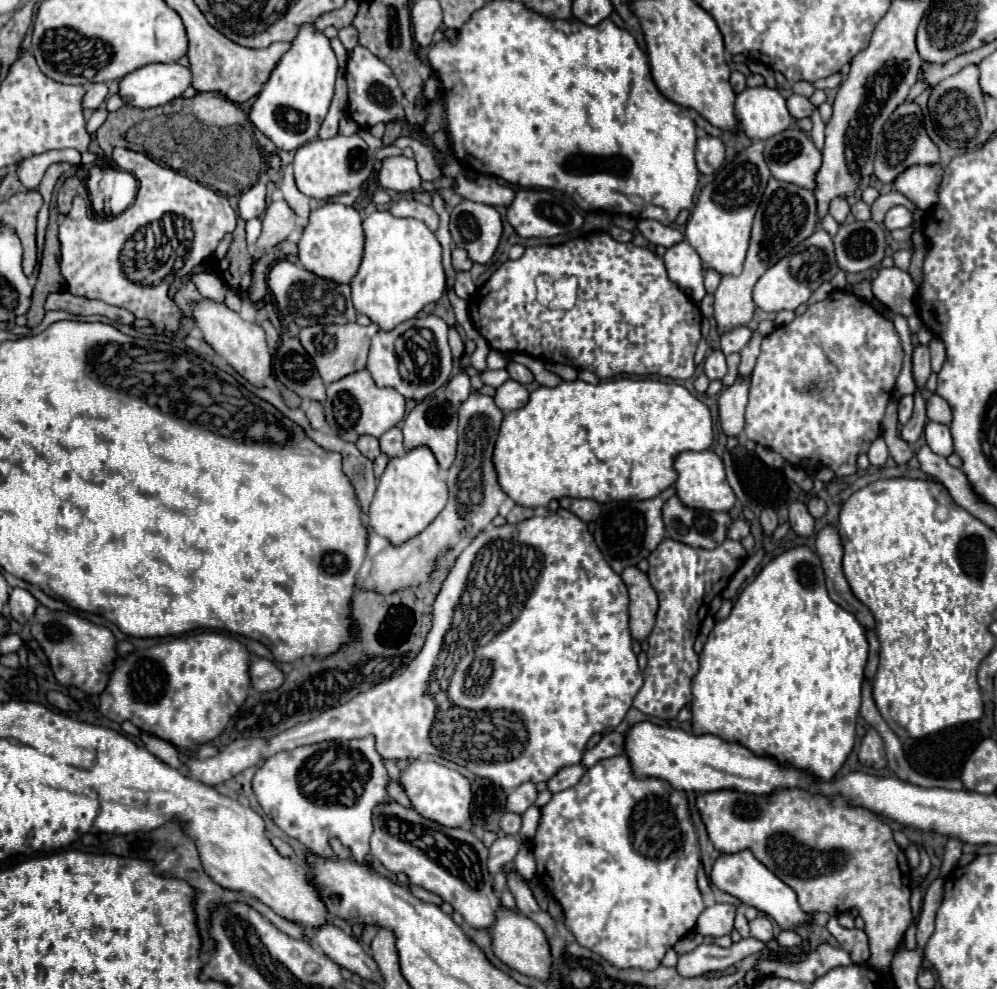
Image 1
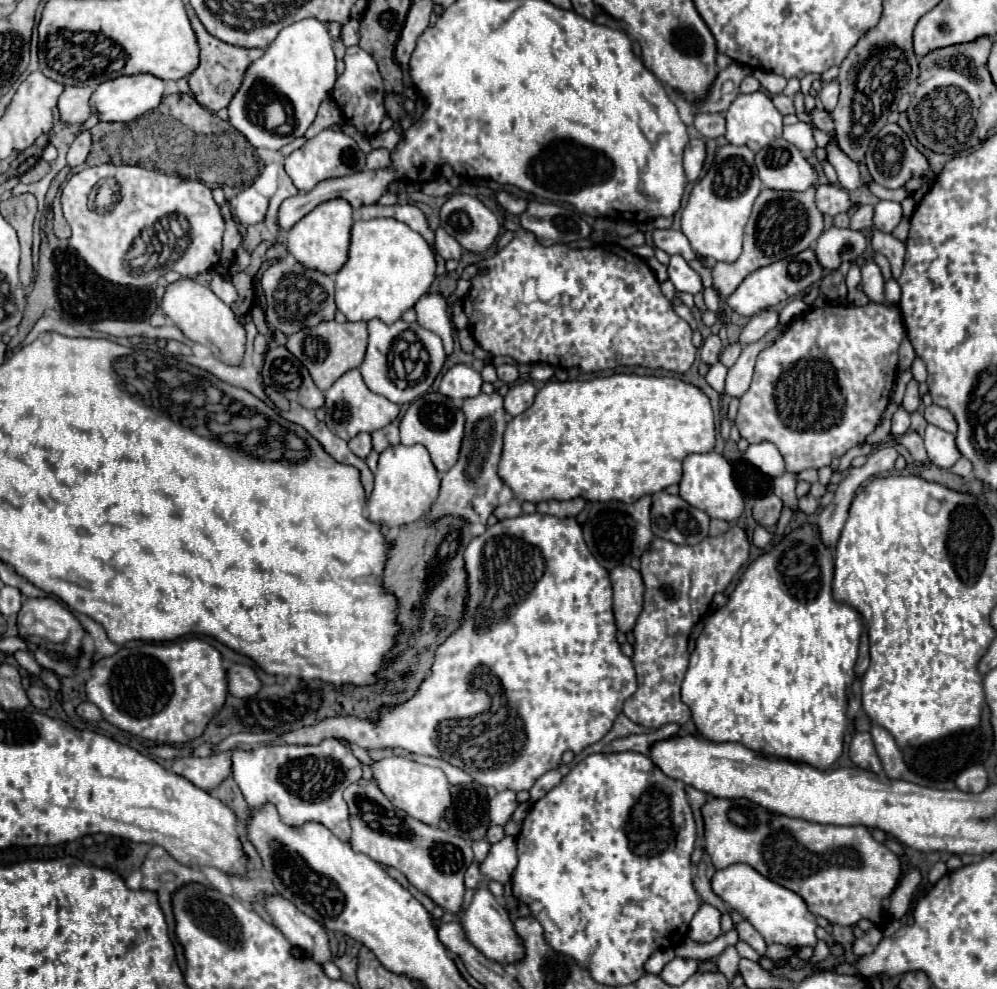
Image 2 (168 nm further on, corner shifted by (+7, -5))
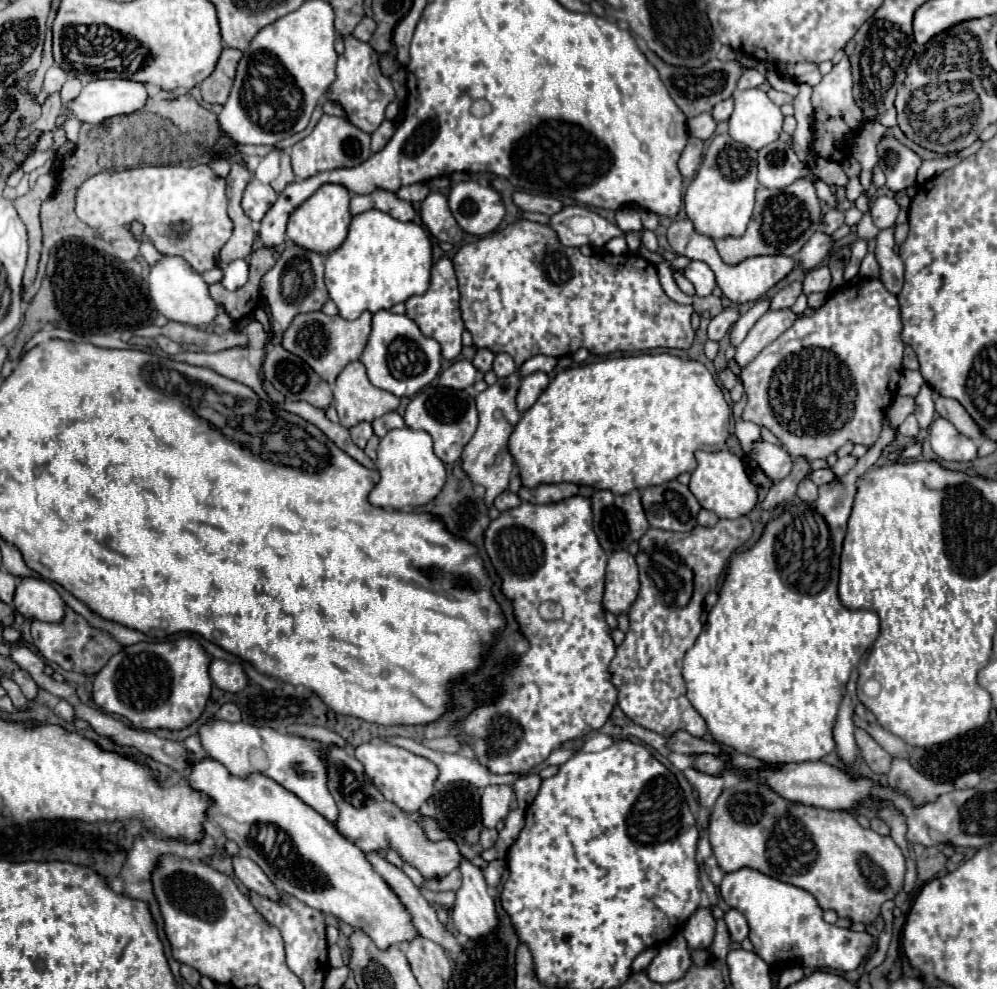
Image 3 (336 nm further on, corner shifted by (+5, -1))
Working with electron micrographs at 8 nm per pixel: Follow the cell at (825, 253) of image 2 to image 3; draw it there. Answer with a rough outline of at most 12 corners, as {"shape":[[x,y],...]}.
{"shape":[[815,232],[803,246],[803,270],[817,268],[831,252],[833,240]]}

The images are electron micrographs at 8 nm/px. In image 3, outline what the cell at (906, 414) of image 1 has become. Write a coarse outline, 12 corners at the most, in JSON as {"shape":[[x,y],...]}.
{"shape":[[911,414],[897,428],[899,434],[915,438],[919,434],[917,418]]}

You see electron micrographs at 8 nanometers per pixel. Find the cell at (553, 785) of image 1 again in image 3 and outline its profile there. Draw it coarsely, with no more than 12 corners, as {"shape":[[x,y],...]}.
{"shape":[[527,774],[515,782],[521,808],[535,800],[539,774]]}

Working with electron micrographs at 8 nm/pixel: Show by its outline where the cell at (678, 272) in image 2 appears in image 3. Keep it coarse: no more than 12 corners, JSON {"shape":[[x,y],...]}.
{"shape":[[691,262],[683,274],[697,296],[709,296],[715,276],[705,262]]}

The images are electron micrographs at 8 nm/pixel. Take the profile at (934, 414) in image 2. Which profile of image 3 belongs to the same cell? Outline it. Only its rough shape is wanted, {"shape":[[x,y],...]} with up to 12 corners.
{"shape":[[939,396],[935,410],[963,436],[981,438],[979,426],[957,400]]}

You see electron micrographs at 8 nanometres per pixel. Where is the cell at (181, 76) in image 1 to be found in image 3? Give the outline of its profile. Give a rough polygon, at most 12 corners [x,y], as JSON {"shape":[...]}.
{"shape":[[93,80],[69,108],[81,122],[141,110],[147,84]]}

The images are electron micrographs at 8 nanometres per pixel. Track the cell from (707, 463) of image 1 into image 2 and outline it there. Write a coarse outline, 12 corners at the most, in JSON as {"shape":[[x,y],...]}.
{"shape":[[717,452],[683,460],[679,496],[733,522],[743,496]]}

